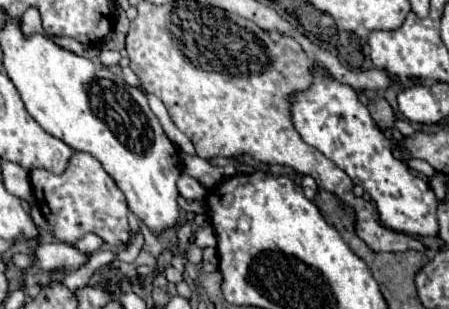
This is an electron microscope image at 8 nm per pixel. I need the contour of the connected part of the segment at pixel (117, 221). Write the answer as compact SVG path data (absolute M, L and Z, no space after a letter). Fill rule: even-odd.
M76 151L64 175L52 175L46 169L34 169L30 171L30 181L36 205L60 241L74 245L86 233L100 235L112 247L120 247L130 241L128 205L124 193L92 155Z

